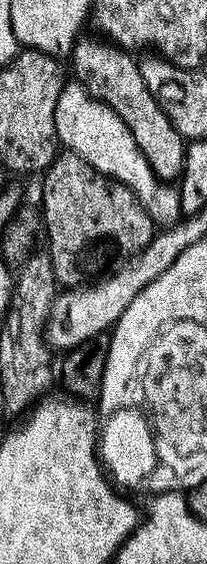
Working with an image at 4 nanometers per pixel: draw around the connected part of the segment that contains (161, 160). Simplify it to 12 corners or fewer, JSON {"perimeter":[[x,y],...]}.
{"perimeter":[[81,35],[75,83],[110,106],[157,178],[179,181],[186,141],[131,51]]}

